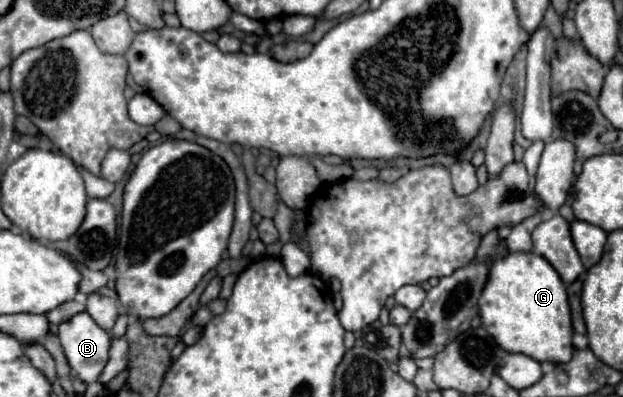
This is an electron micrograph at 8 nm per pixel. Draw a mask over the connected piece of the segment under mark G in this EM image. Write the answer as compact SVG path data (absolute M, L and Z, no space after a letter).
M508 253L504 261L496 261L492 265L492 277L488 277L488 285L484 287L484 293L480 295L480 317L484 329L494 337L494 341L508 353L524 353L540 363L568 363L574 355L574 343L572 343L572 317L570 317L570 305L566 287L560 279L560 275L544 261L544 257L534 253Z

